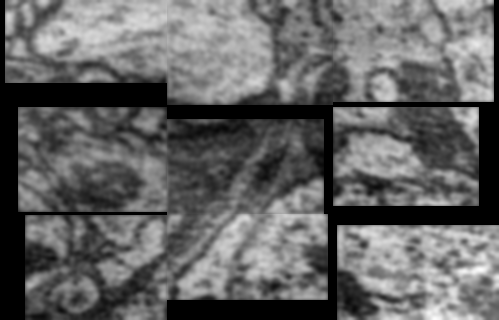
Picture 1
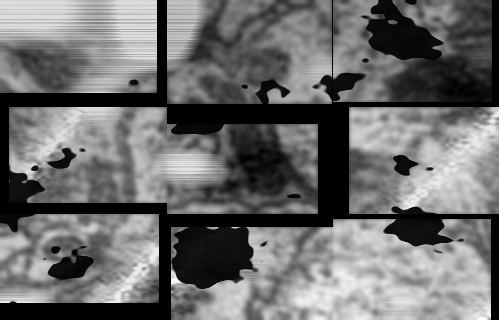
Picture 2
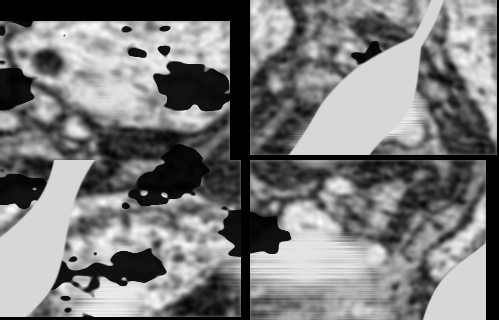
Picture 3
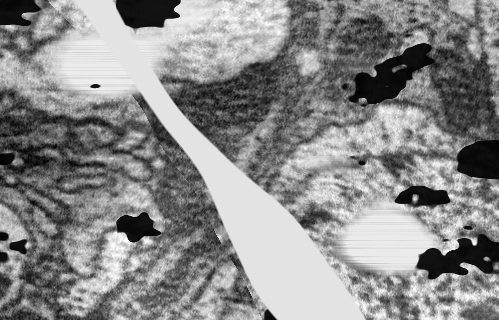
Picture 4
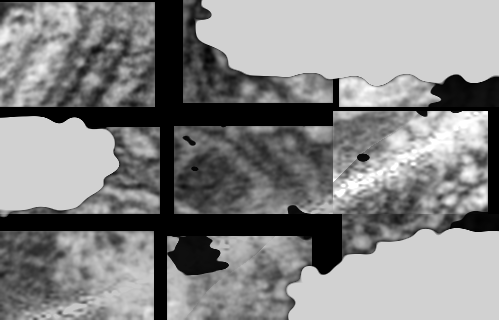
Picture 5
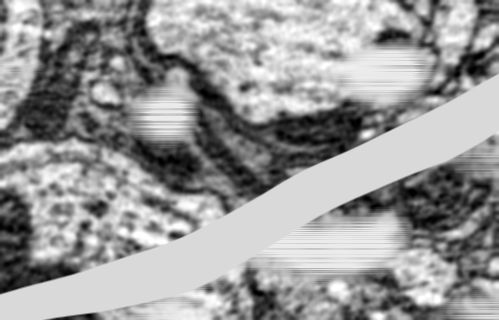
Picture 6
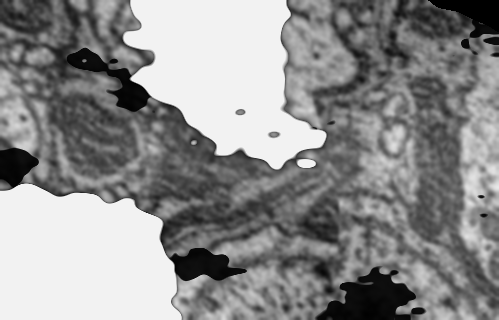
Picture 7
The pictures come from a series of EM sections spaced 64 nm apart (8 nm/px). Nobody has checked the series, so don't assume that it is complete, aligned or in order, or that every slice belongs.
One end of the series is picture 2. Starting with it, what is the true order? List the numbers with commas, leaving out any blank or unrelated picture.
2, 5, 6, 3, 7, 1, 4

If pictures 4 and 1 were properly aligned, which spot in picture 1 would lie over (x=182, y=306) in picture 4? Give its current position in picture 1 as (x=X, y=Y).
(x=194, y=253)

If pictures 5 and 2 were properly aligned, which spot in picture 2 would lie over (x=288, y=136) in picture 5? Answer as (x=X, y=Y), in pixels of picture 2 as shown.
(x=435, y=141)

